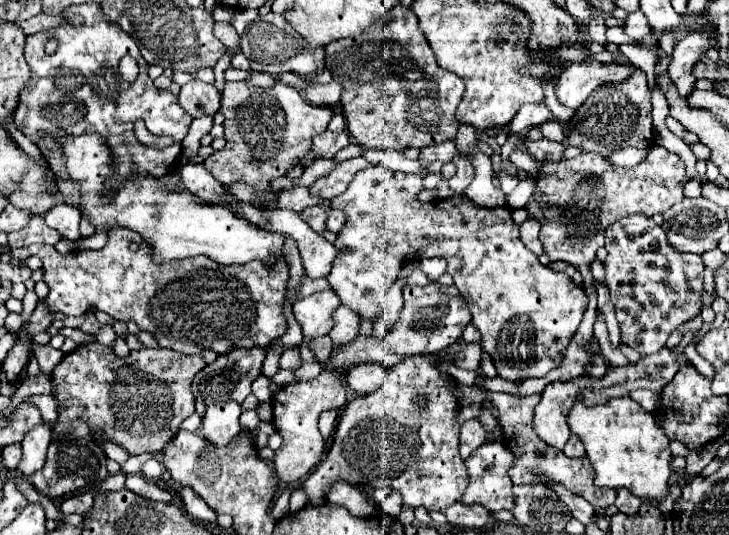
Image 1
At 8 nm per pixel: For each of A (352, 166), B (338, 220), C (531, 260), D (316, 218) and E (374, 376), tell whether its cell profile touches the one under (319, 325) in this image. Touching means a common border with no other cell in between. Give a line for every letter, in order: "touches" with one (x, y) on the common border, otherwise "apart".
A: apart
B: apart
C: touches (337, 294)
D: apart
E: apart

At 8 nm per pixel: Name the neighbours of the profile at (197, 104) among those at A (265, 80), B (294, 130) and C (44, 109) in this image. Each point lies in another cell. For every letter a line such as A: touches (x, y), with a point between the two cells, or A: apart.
A: apart
B: touches (219, 101)
C: touches (183, 109)

